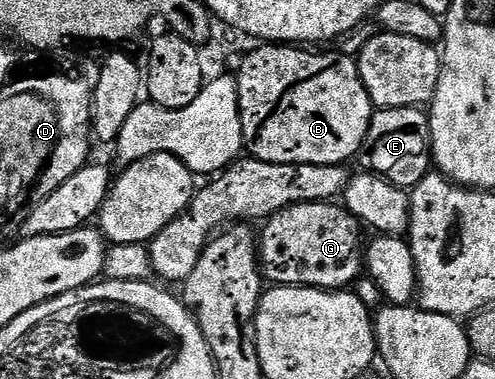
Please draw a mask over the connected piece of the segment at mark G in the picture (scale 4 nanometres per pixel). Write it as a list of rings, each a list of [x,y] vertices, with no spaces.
[[[314,201],[290,205],[288,209],[282,209],[280,213],[266,218],[263,227],[263,234],[260,232],[257,237],[257,252],[262,276],[272,286],[307,285],[310,289],[343,291],[354,286],[364,272],[365,241],[359,238],[361,225],[342,204]]]

